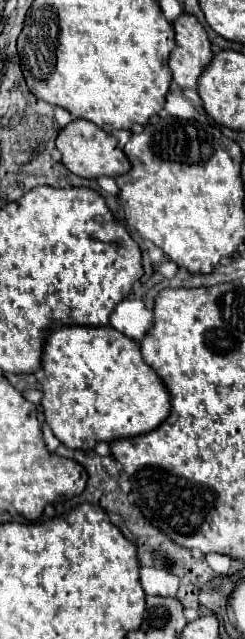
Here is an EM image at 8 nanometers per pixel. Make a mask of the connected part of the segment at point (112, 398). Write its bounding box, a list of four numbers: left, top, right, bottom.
[43,326,171,448]

